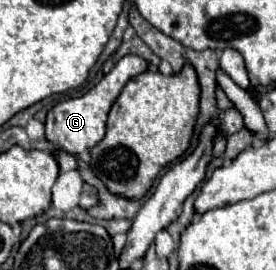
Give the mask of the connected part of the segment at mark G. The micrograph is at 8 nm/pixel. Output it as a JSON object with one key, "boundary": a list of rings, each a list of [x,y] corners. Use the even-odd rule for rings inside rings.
{"boundary":[[[125,55],[113,69],[111,73],[107,73],[89,93],[75,97],[75,99],[65,99],[61,103],[57,103],[53,107],[53,115],[55,115],[55,139],[53,143],[61,149],[65,149],[71,155],[79,155],[87,149],[91,149],[93,145],[97,145],[103,135],[105,135],[105,123],[107,123],[107,113],[111,109],[111,105],[115,103],[115,99],[119,97],[121,89],[125,87],[125,83],[147,71],[147,61],[139,55]]]}

